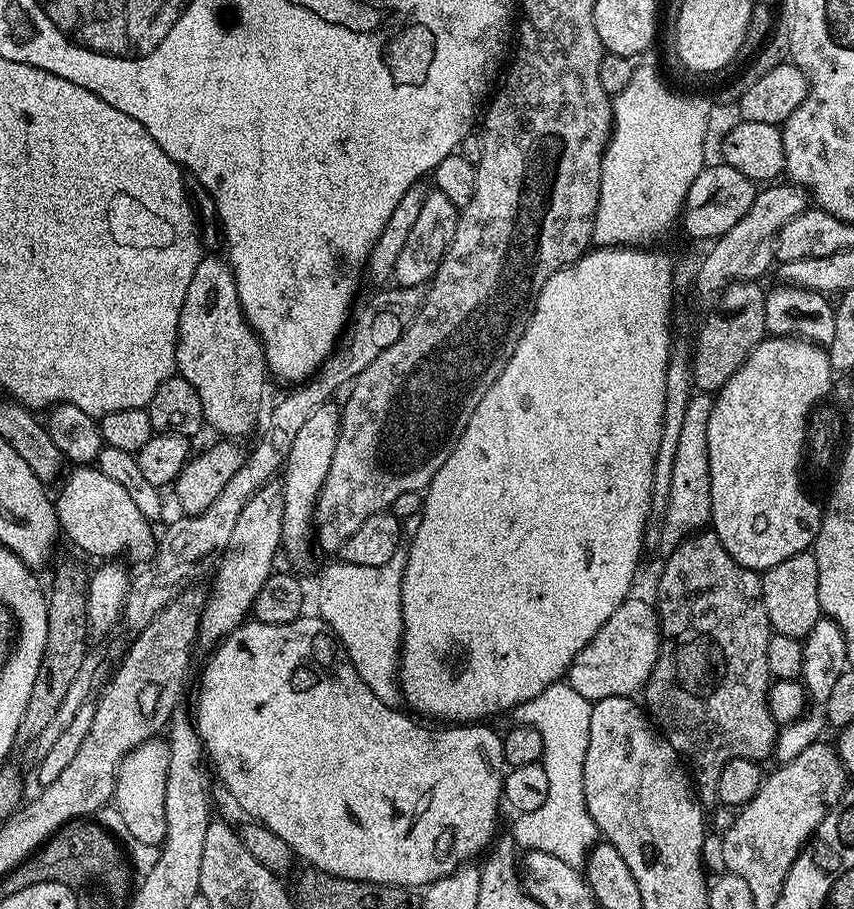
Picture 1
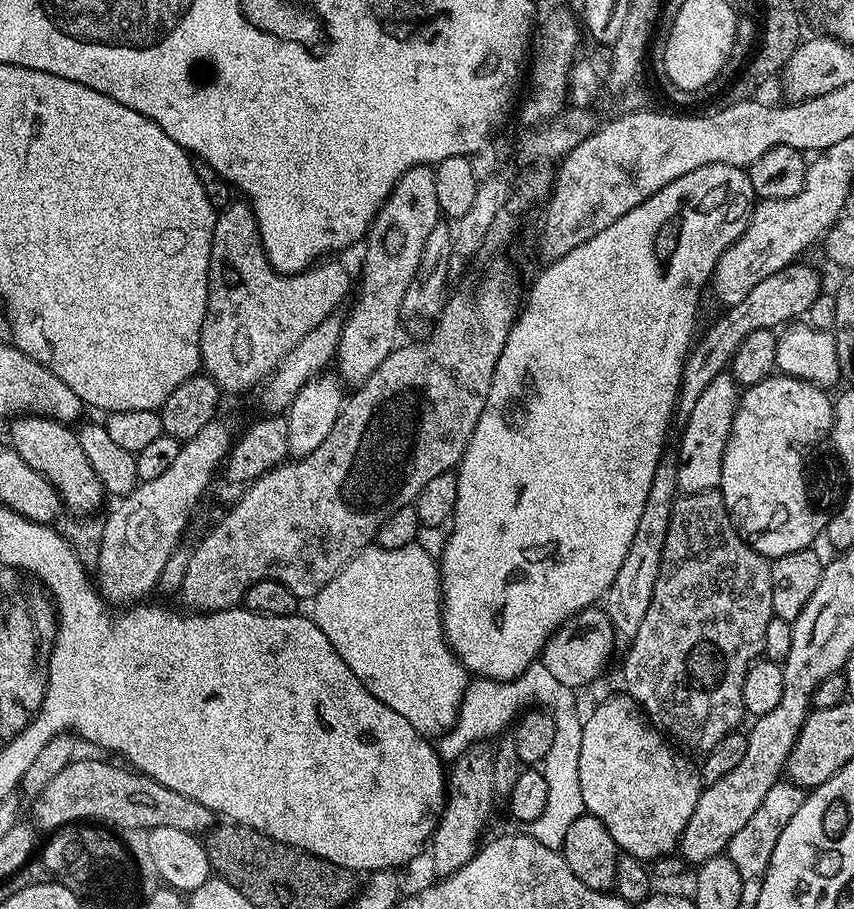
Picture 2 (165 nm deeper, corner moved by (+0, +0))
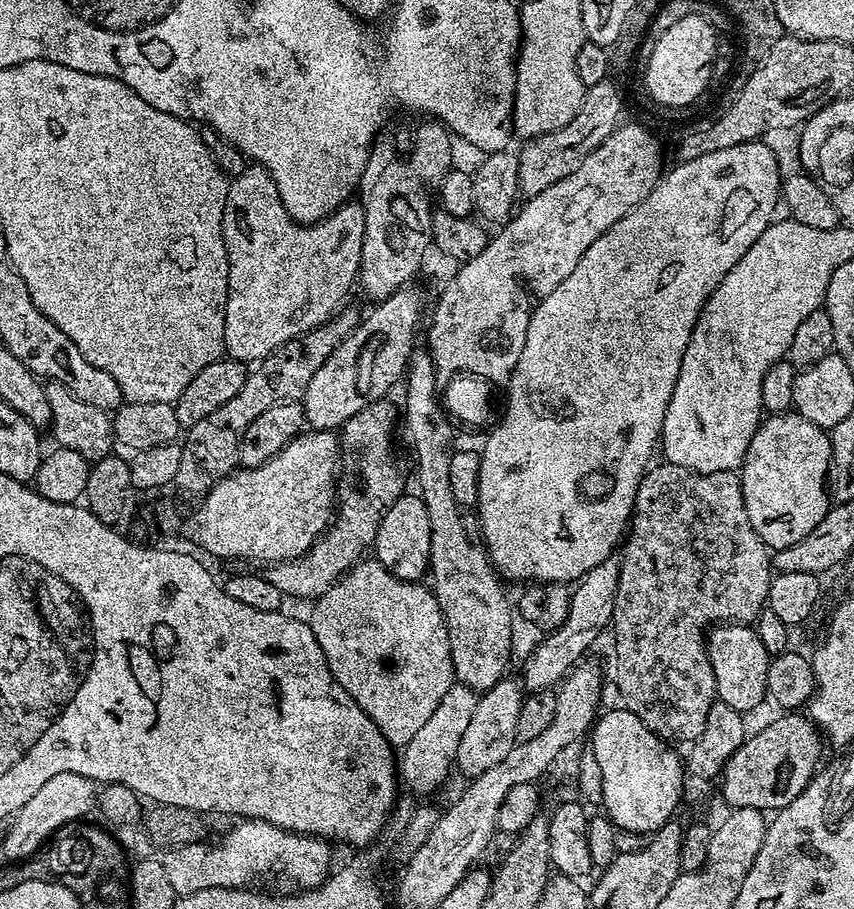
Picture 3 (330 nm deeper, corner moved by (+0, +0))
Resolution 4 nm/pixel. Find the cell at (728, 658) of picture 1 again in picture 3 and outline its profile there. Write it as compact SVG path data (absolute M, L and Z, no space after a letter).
M658 464L649 467L638 486L636 507L622 544L621 574L610 625L611 634L616 635L614 683L623 707L638 714L651 732L669 742L691 742L702 734L706 714L718 700L706 633L713 626L751 625L758 619L768 602L774 556L750 526L736 472L702 474L686 470L686 466Z

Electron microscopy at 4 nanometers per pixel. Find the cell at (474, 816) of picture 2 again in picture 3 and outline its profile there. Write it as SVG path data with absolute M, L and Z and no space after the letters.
M505 678L477 699L474 714L470 717L470 726L466 726L466 734L462 734L458 742L455 767L458 772L460 768L464 778L471 778L490 770L490 766L502 762L502 758L510 754L510 750L518 742L518 710L522 710L525 695L525 689L519 679Z

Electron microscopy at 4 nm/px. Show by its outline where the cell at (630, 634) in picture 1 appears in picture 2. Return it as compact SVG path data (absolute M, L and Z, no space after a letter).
M600 606L586 608L572 617L568 616L564 624L556 628L541 652L540 662L562 685L573 690L580 690L580 687L596 679L601 674L612 656L614 646L616 646L615 632L607 612Z

